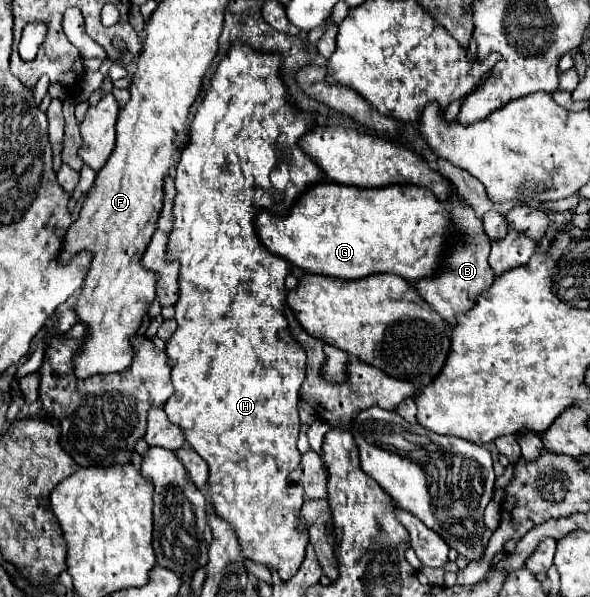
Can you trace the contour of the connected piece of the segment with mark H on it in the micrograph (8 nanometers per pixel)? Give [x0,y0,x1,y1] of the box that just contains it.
[164,43,324,581]

